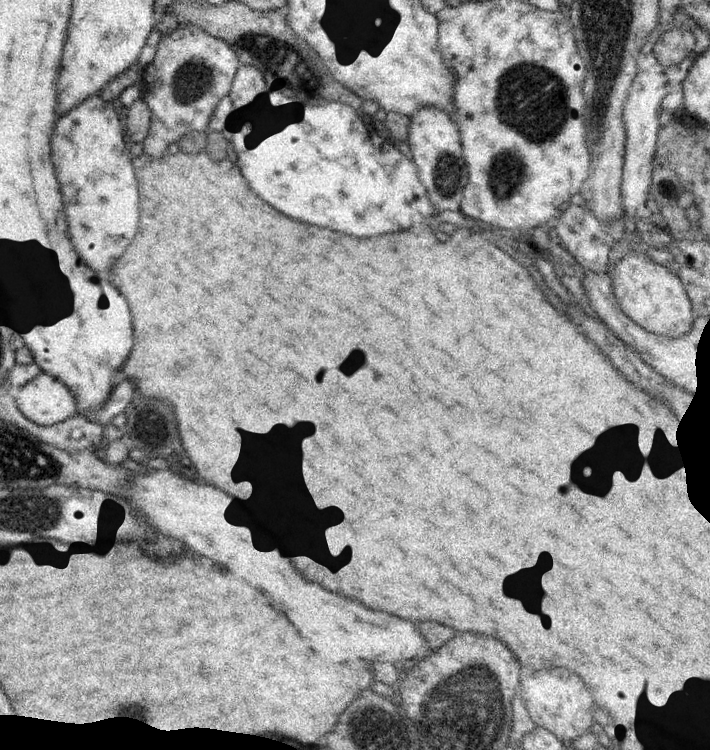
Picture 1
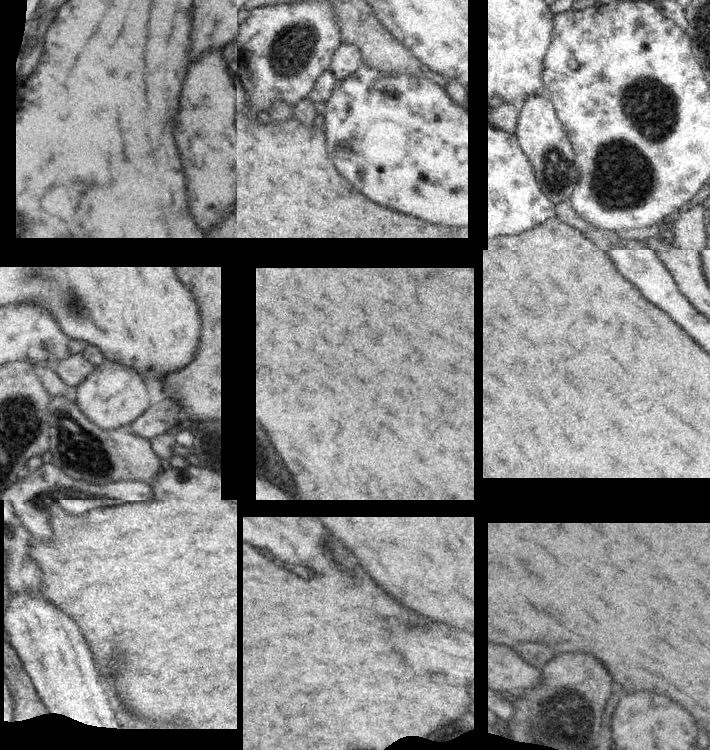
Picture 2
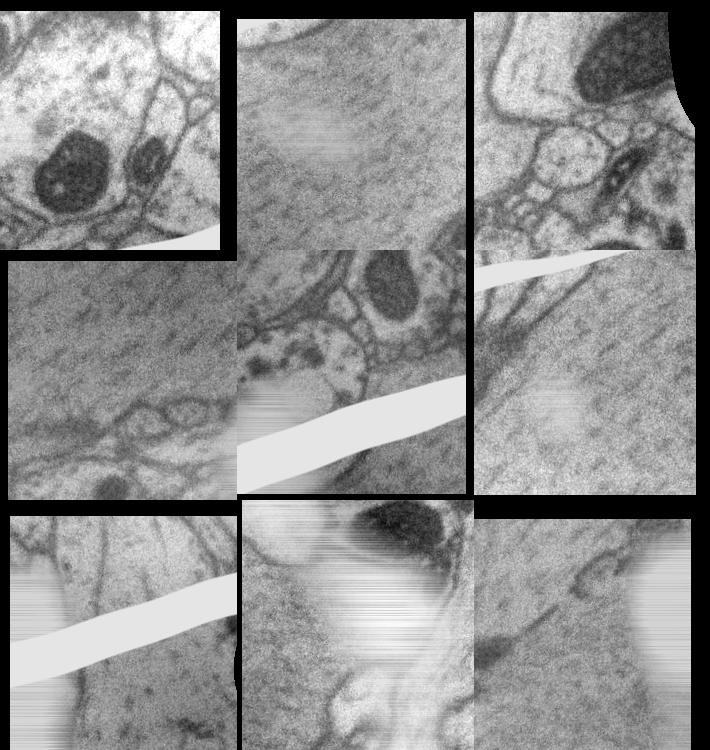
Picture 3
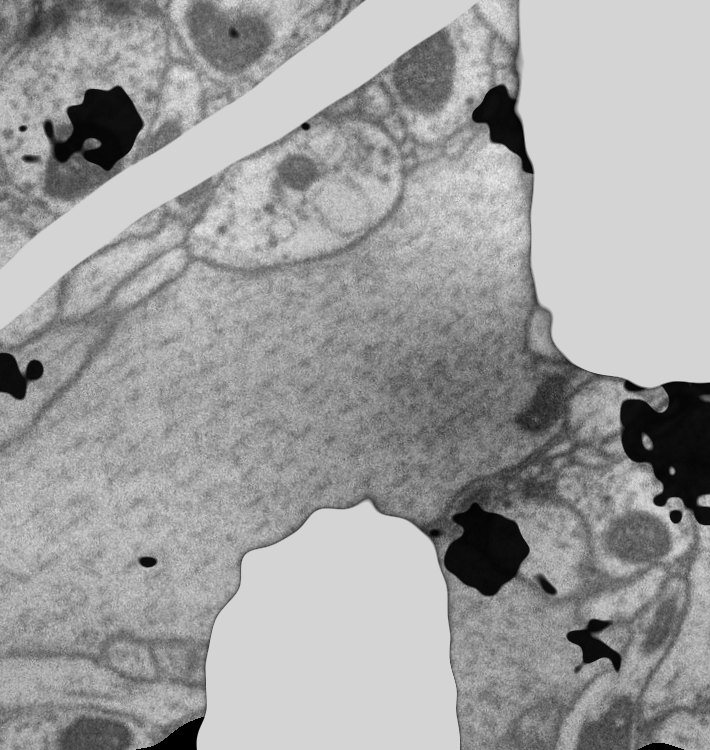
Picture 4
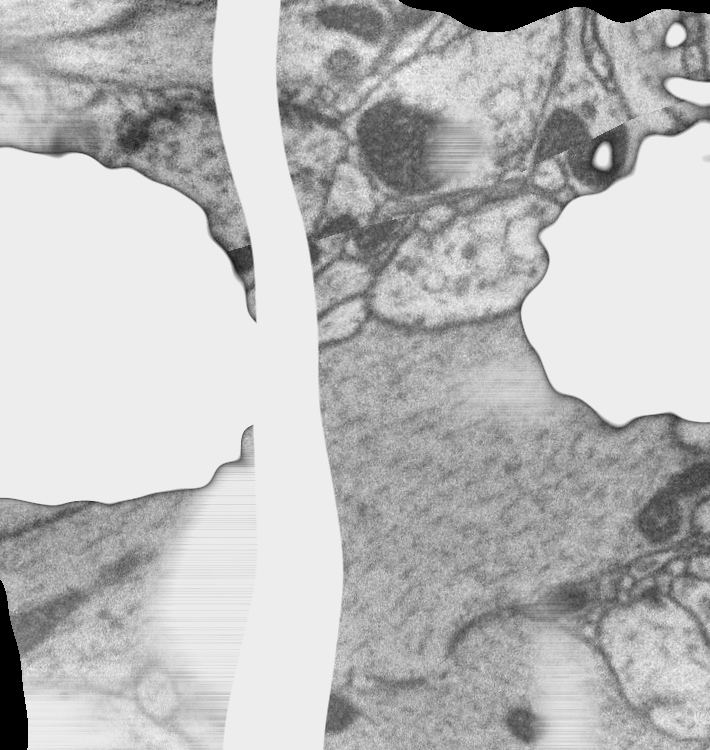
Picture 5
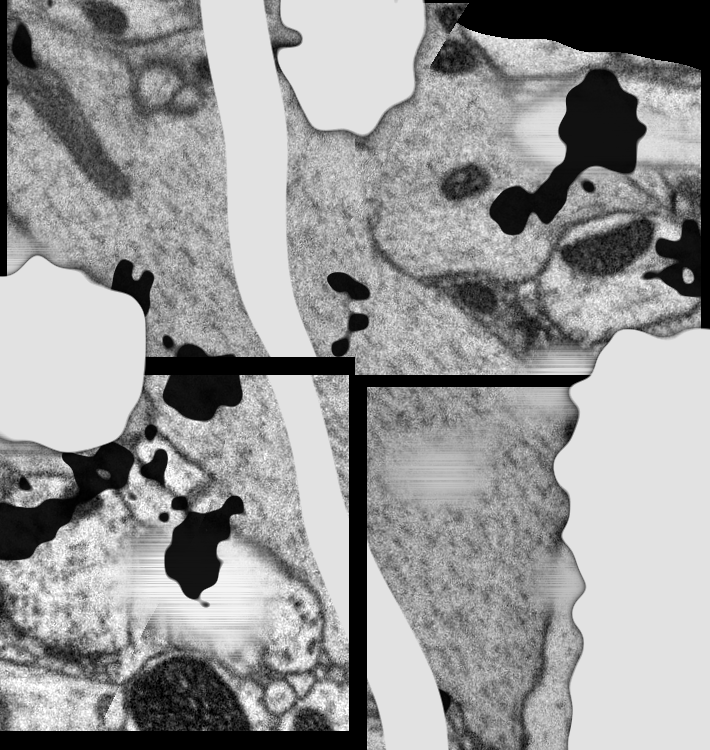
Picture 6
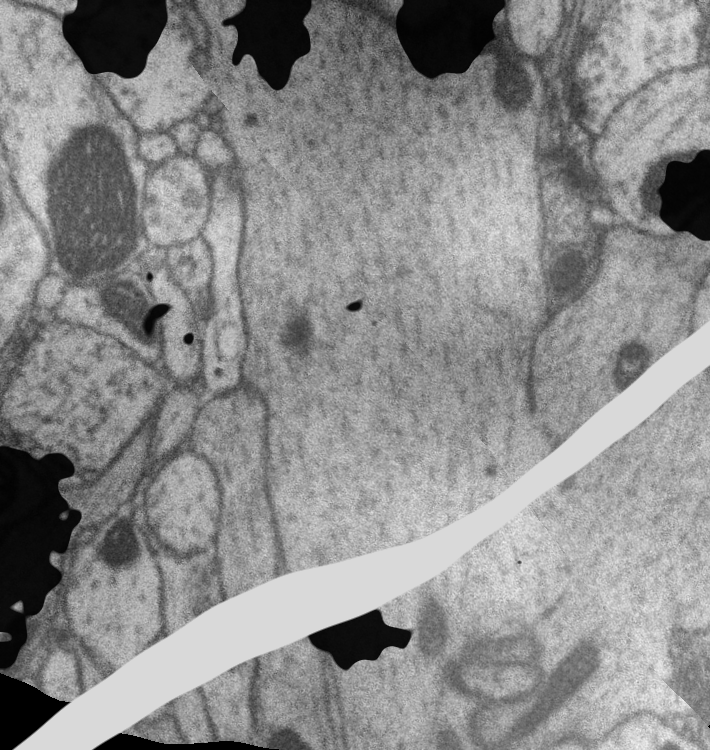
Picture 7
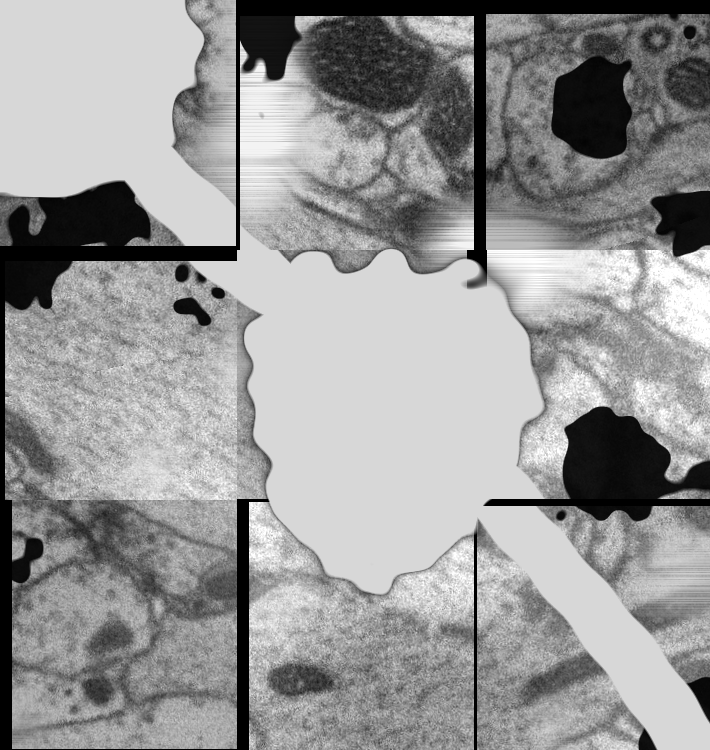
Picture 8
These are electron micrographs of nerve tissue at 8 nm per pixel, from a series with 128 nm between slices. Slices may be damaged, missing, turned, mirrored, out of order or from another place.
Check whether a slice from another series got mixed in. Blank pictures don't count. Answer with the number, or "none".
none

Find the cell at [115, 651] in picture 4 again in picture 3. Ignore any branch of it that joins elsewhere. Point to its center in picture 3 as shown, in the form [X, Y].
[145, 422]

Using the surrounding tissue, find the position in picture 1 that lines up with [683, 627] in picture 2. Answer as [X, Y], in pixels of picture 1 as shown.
[593, 597]

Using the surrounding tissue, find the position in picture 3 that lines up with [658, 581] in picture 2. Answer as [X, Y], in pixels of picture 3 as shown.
[77, 351]

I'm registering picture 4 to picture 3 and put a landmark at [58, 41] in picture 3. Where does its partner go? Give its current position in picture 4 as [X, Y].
[69, 26]

